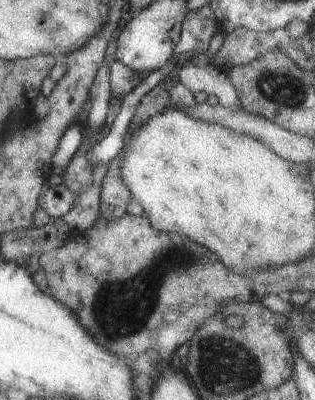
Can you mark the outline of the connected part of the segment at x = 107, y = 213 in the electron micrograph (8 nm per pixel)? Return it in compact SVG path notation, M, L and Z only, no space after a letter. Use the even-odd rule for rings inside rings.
M119 156L114 157L109 162L100 186L99 215L105 221L118 220L126 213L127 204L132 198L120 180L119 162L121 162Z

